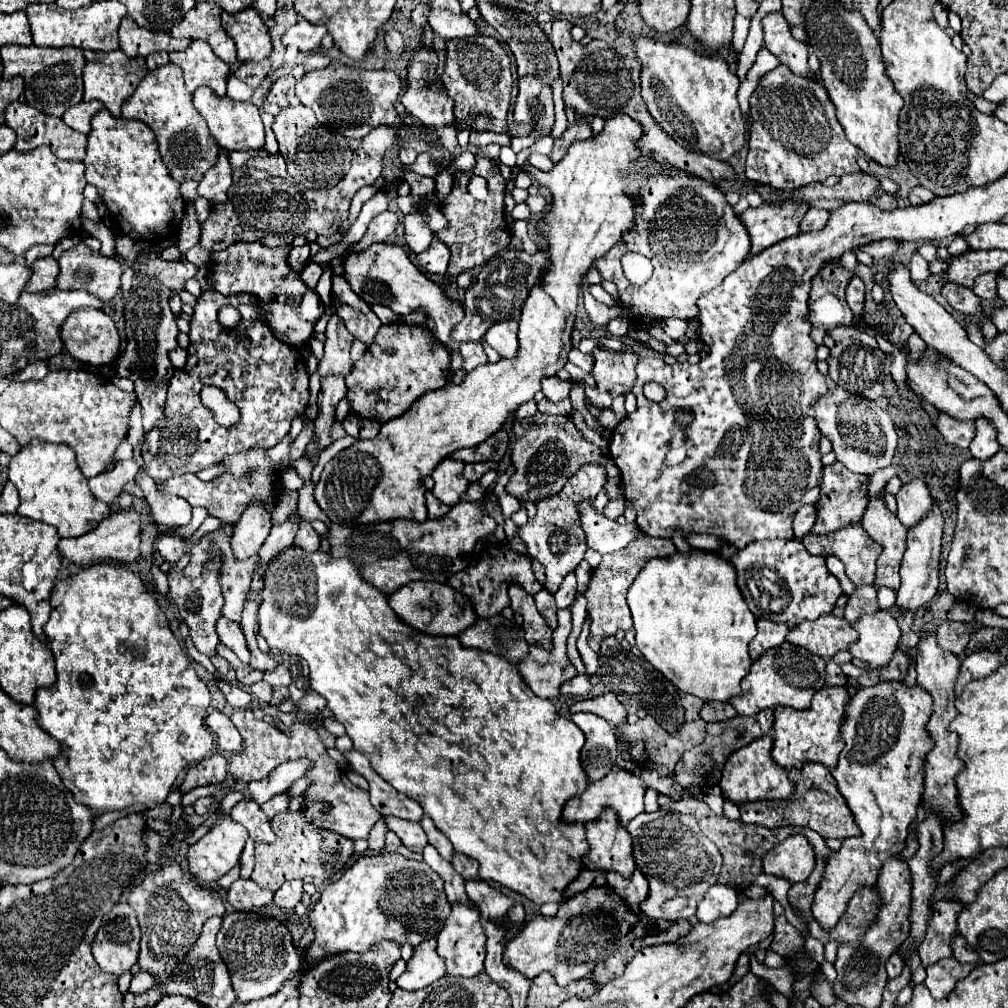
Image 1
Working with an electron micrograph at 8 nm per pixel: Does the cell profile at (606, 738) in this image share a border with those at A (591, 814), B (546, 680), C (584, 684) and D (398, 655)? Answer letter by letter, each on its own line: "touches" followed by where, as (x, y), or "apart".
A: touches (604, 775)
B: apart
C: apart
D: touches (581, 748)

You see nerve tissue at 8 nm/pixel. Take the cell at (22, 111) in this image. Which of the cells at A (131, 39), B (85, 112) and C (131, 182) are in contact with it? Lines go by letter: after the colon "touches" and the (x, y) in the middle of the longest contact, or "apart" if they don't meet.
A: apart
B: touches (72, 127)
C: touches (85, 147)

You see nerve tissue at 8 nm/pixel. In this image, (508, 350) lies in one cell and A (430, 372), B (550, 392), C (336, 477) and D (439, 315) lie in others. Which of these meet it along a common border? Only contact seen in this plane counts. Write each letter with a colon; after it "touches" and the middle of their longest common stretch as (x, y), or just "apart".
A: apart
B: apart
C: touches (518, 342)
D: apart

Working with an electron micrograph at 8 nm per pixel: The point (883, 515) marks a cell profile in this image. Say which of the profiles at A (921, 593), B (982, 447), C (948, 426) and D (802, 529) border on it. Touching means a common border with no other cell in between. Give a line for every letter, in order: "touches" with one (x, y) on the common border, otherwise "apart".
A: touches (901, 560)
B: apart
C: apart
D: apart

